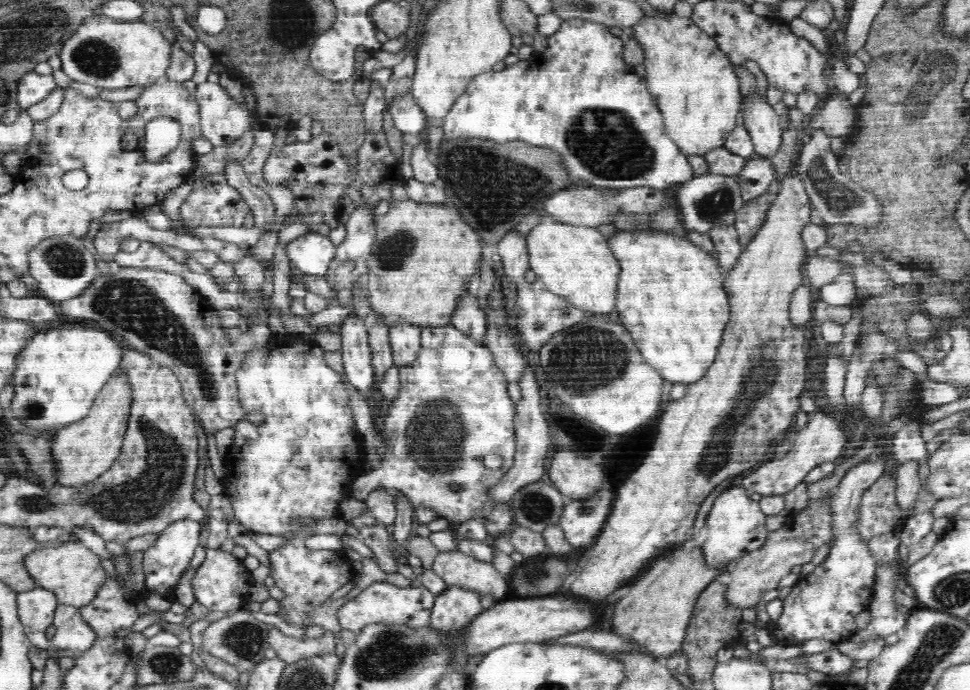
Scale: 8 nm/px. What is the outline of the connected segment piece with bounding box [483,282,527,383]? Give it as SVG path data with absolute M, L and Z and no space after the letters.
M501 283L488 295L486 314L487 334L485 346L492 352L496 367L504 374L508 382L517 382L524 375L526 360L518 352L518 344L514 342L510 326L506 324L506 312L503 311Z

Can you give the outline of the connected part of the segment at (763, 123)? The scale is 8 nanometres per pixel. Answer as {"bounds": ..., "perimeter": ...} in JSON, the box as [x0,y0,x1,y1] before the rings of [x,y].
{"bounds":[743,94,782,157],"perimeter":[[[752,94],[743,99],[743,126],[752,139],[755,154],[770,157],[781,148],[782,127],[776,111],[766,97]]]}

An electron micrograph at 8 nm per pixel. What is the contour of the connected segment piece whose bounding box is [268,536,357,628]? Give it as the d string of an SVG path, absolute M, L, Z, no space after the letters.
M294 536L290 540L287 540L284 546L268 553L271 564L269 566L270 575L268 581L285 592L285 597L280 600L280 610L277 615L288 624L298 627L307 628L307 615L314 610L314 608L318 608L322 603L325 603L338 588L342 588L344 584L348 584L357 574L353 569L353 566L357 564L355 560L356 557L346 557L336 550L308 549L306 545L304 545L304 537L302 536Z

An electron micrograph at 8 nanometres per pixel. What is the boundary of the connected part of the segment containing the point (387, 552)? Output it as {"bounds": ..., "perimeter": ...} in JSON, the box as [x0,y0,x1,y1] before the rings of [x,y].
{"bounds":[358,523,398,573],"perimeter":[[[376,523],[375,525],[363,526],[358,529],[359,538],[369,546],[375,554],[378,566],[386,573],[398,572],[396,559],[391,553],[391,535],[388,534],[385,525]]]}

